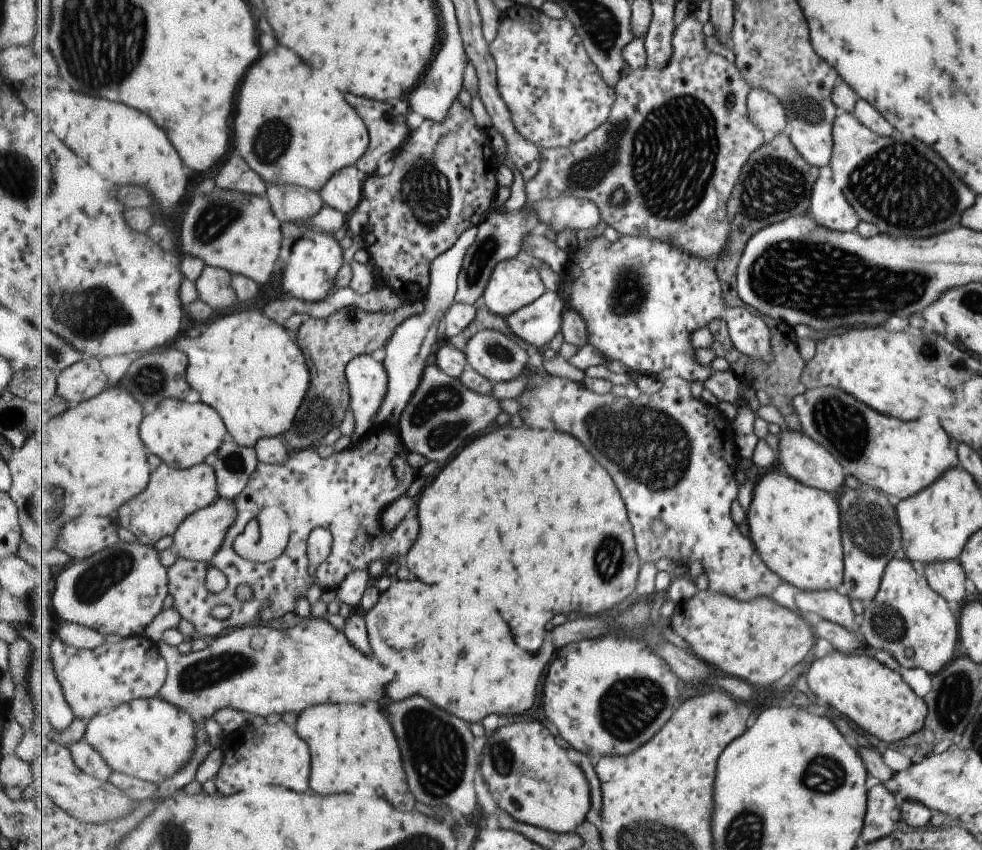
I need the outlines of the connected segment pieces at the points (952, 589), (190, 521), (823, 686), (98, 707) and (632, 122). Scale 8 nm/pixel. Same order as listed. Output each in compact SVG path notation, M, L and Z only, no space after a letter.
M957 560L933 561L923 563L925 580L931 590L942 596L947 602L961 606L965 598L965 578L963 569Z
M219 497L212 505L199 509L182 522L182 526L173 536L172 550L177 557L187 557L192 561L205 561L207 563L222 550L222 546L226 543L237 519L238 508L235 500Z
M831 651L810 664L805 672L805 682L808 690L817 698L817 702L823 702L826 707L831 706L836 715L841 714L845 721L855 724L869 736L875 736L884 742L907 738L923 726L927 712L923 699L915 696L909 686L901 680L899 672L890 670L869 656Z
M57 630L49 635L47 647L47 654L50 654L65 698L71 705L76 718L91 720L95 715L111 712L122 704L137 699L157 697L167 680L165 658L159 654L157 643L147 635L129 637L117 643L105 642L94 649L80 649L67 644Z
M692 14L686 18L676 28L674 36L674 51L670 63L662 69L645 66L639 69L626 71L621 80L614 86L616 99L609 115L609 120L603 123L597 130L590 132L583 140L573 143L570 147L556 149L542 149L540 152L540 169L533 180L526 186L526 196L529 203L544 198L577 197L593 201L601 211L604 222L613 227L621 235L649 235L671 244L671 246L681 247L696 257L703 257L709 262L718 259L726 249L726 244L730 236L734 233L734 227L729 220L728 202L733 195L734 188L738 184L738 178L742 174L743 167L748 160L758 151L769 138L760 131L749 118L748 96L752 91L750 84L743 78L738 66L727 62L725 56L719 54L709 54L705 48L705 34L699 30L703 28Z

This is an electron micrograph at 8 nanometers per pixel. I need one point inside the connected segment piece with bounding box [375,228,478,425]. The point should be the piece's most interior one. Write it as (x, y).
(408, 353)

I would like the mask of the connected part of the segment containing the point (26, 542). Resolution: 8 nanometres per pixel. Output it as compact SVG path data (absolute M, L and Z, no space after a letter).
M115 384L115 386L112 385L112 387L107 387L96 397L69 407L65 412L53 417L47 424L37 423L35 428L31 430L25 438L23 444L18 449L13 449L11 456L5 463L10 472L10 487L7 493L17 509L23 553L29 559L40 562L54 562L56 558L54 546L58 546L58 534L60 533L60 528L66 522L69 522L69 520L79 515L106 517L107 515L113 514L113 512L118 512L126 502L129 502L134 496L146 490L147 485L150 483L150 476L152 473L151 468L149 468L149 450L143 442L142 432L140 431L143 419L145 418L143 416L145 416L145 412L143 412L142 402L135 398L134 394L129 389Z

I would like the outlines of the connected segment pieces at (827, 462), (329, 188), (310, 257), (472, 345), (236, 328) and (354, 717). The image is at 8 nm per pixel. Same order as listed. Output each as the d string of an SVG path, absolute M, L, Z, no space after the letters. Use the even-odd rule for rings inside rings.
M783 429L780 430L778 437L780 440L778 463L784 467L789 476L795 477L804 485L822 488L823 491L832 492L835 495L840 494L845 486L843 484L845 473L842 472L842 465L834 459L831 452L827 452L826 448L809 438L801 430Z
M356 165L342 168L326 187L320 192L324 204L342 213L351 214L357 204L364 198L363 185L365 177L362 176Z
M313 229L291 244L289 255L282 267L282 286L285 293L309 302L322 301L329 292L334 292L336 280L343 264L344 248L340 240L333 238L331 233Z
M493 329L480 330L465 347L468 364L491 382L509 382L527 370L529 354L509 336Z
M262 310L218 313L197 337L179 338L170 349L188 356L187 382L223 417L229 435L240 445L254 447L267 437L283 438L294 427L310 391L310 367L298 341Z
M325 704L307 707L297 716L296 731L310 746L313 756L311 788L319 794L353 792L357 786L371 786L391 800L397 808L415 802L409 790L407 774L403 768L399 740L389 722L389 716L379 704L351 706L351 704Z

